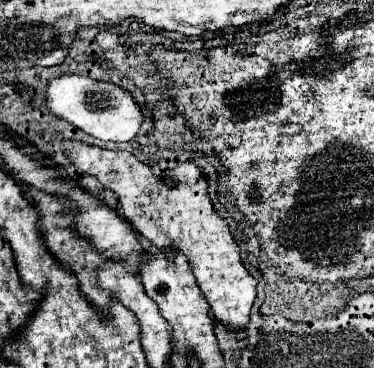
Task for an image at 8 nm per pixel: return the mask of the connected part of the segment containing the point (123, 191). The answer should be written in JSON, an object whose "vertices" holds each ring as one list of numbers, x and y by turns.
{"vertices":[[62,140,62,148,80,174,96,176,104,188,118,196,122,216,126,216,148,242,156,248,166,248,170,244,174,250,186,254,198,286,218,322,224,322,234,330,248,324,250,308,256,298,256,280,242,266,240,248,230,234,230,226,218,216,210,202,208,178,192,160,176,166,170,176,174,184,168,186,166,182,156,182,152,166,140,162,130,152,102,150,78,140]]}

